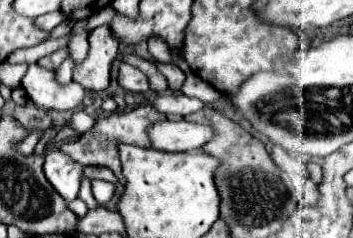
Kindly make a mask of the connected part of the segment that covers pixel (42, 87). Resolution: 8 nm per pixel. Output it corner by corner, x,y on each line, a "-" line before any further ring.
29,65
23,87
29,93
29,99
43,109
77,109
85,95
85,89
79,83
71,81
69,85
59,85
55,81
55,71
47,71
39,65

